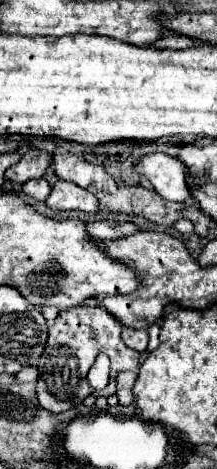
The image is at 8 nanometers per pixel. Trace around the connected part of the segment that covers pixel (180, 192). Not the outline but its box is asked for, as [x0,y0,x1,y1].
[135,152,191,202]

